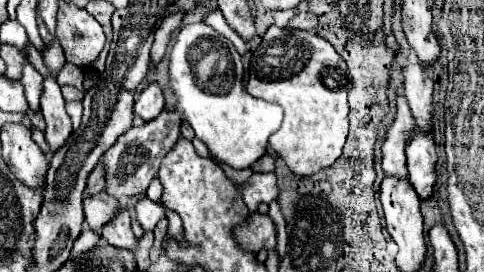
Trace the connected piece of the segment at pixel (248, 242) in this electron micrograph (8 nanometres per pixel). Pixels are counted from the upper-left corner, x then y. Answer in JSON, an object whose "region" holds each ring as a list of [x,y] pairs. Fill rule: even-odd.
{"region":[[[250,214],[250,220],[234,230],[234,236],[240,246],[246,250],[258,252],[262,248],[276,248],[276,226],[268,214]]]}

